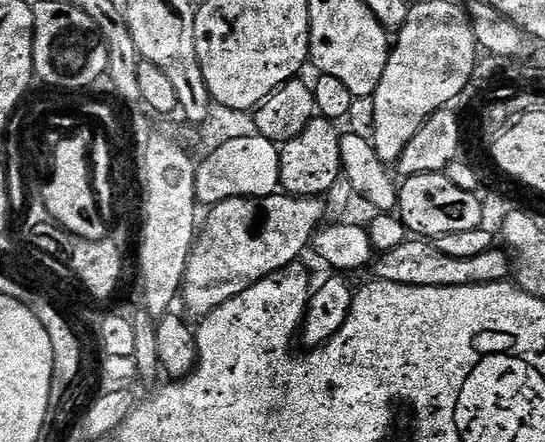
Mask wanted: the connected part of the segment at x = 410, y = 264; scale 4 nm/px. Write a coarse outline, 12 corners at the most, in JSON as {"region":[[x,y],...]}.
{"region":[[429,238],[381,252],[373,278],[408,286],[507,282],[512,259],[498,245],[448,257]]}

